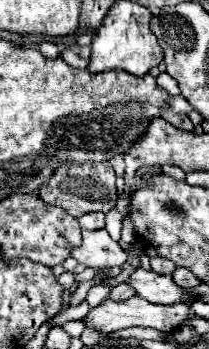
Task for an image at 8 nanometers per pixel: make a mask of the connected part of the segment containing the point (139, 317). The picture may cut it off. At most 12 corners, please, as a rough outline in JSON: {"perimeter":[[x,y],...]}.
{"perimeter":[[136,295],[106,299],[82,321],[98,333],[126,327],[174,331],[190,307]]}

